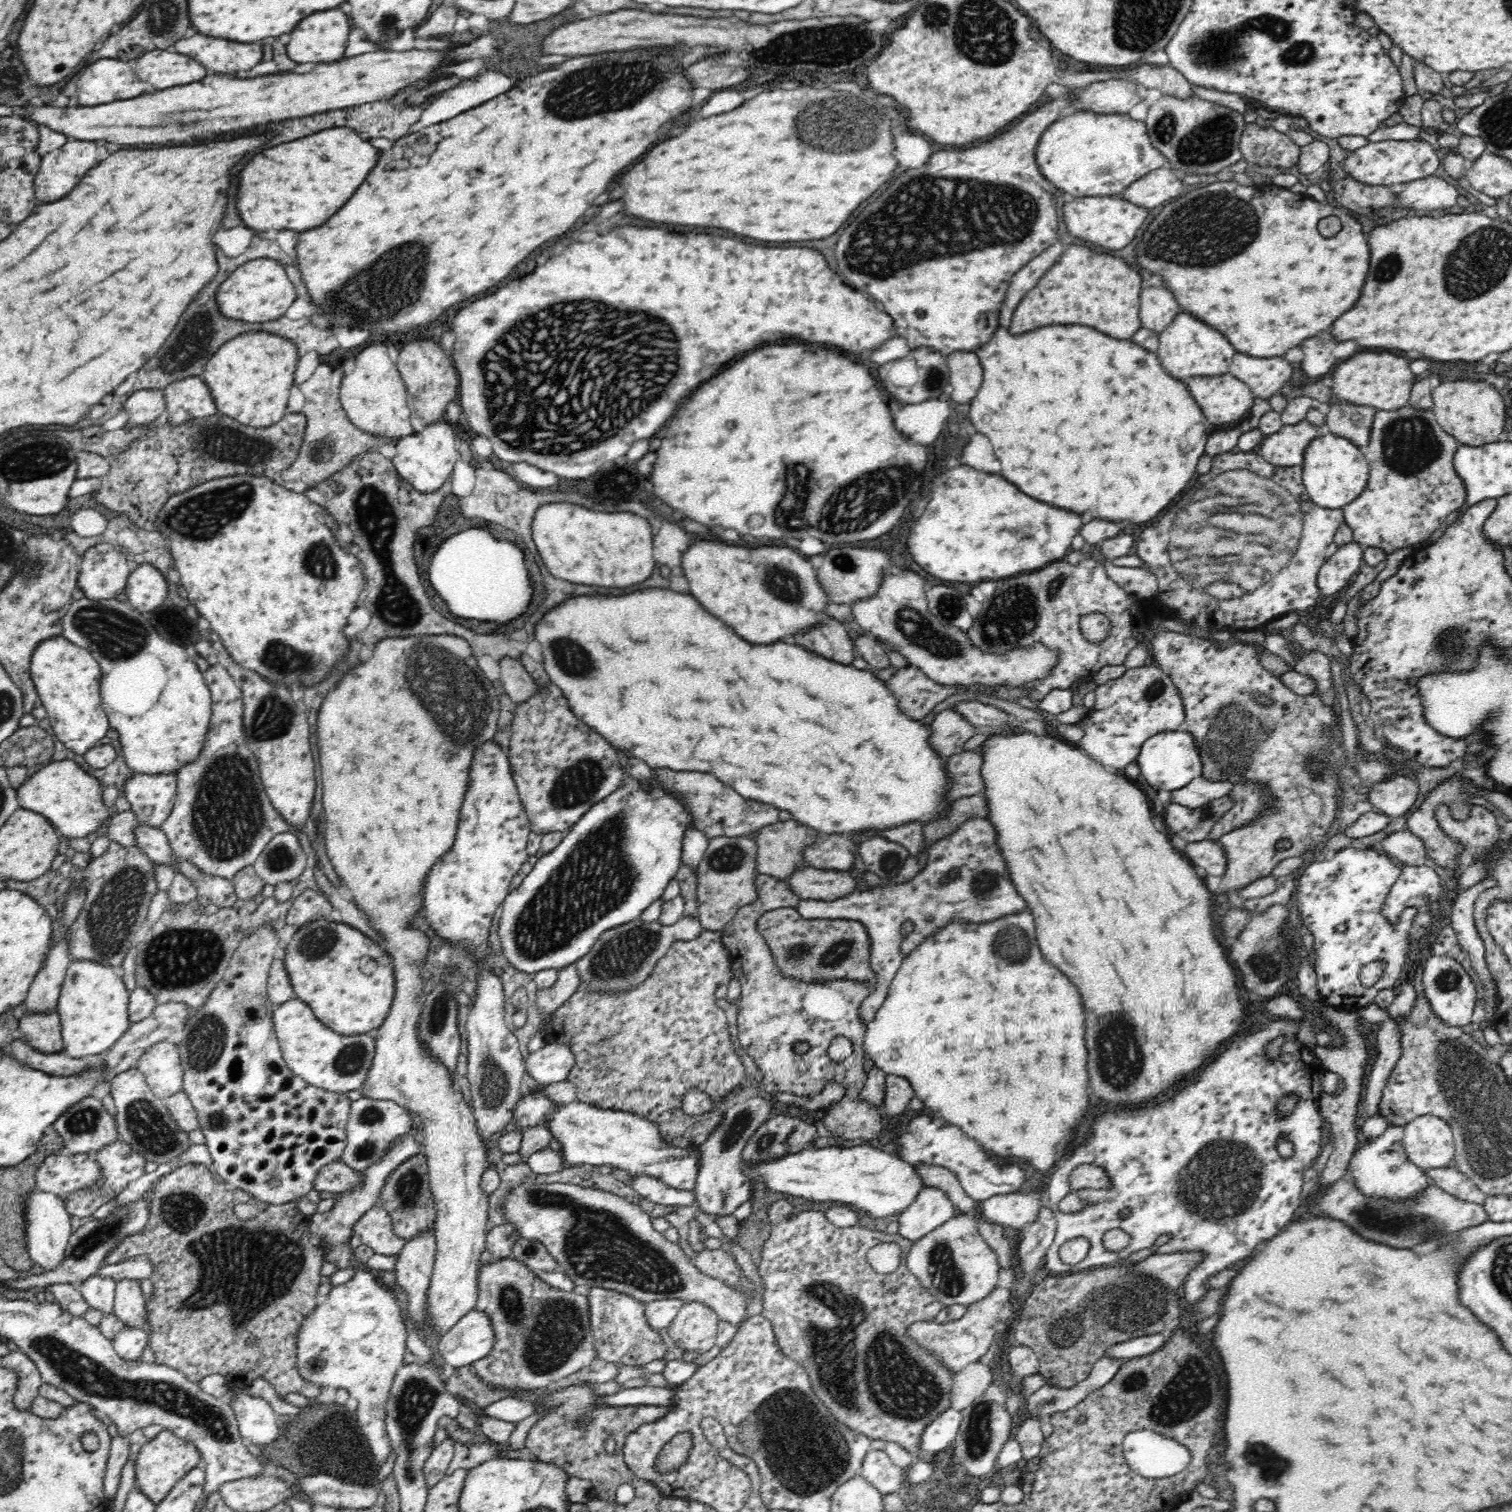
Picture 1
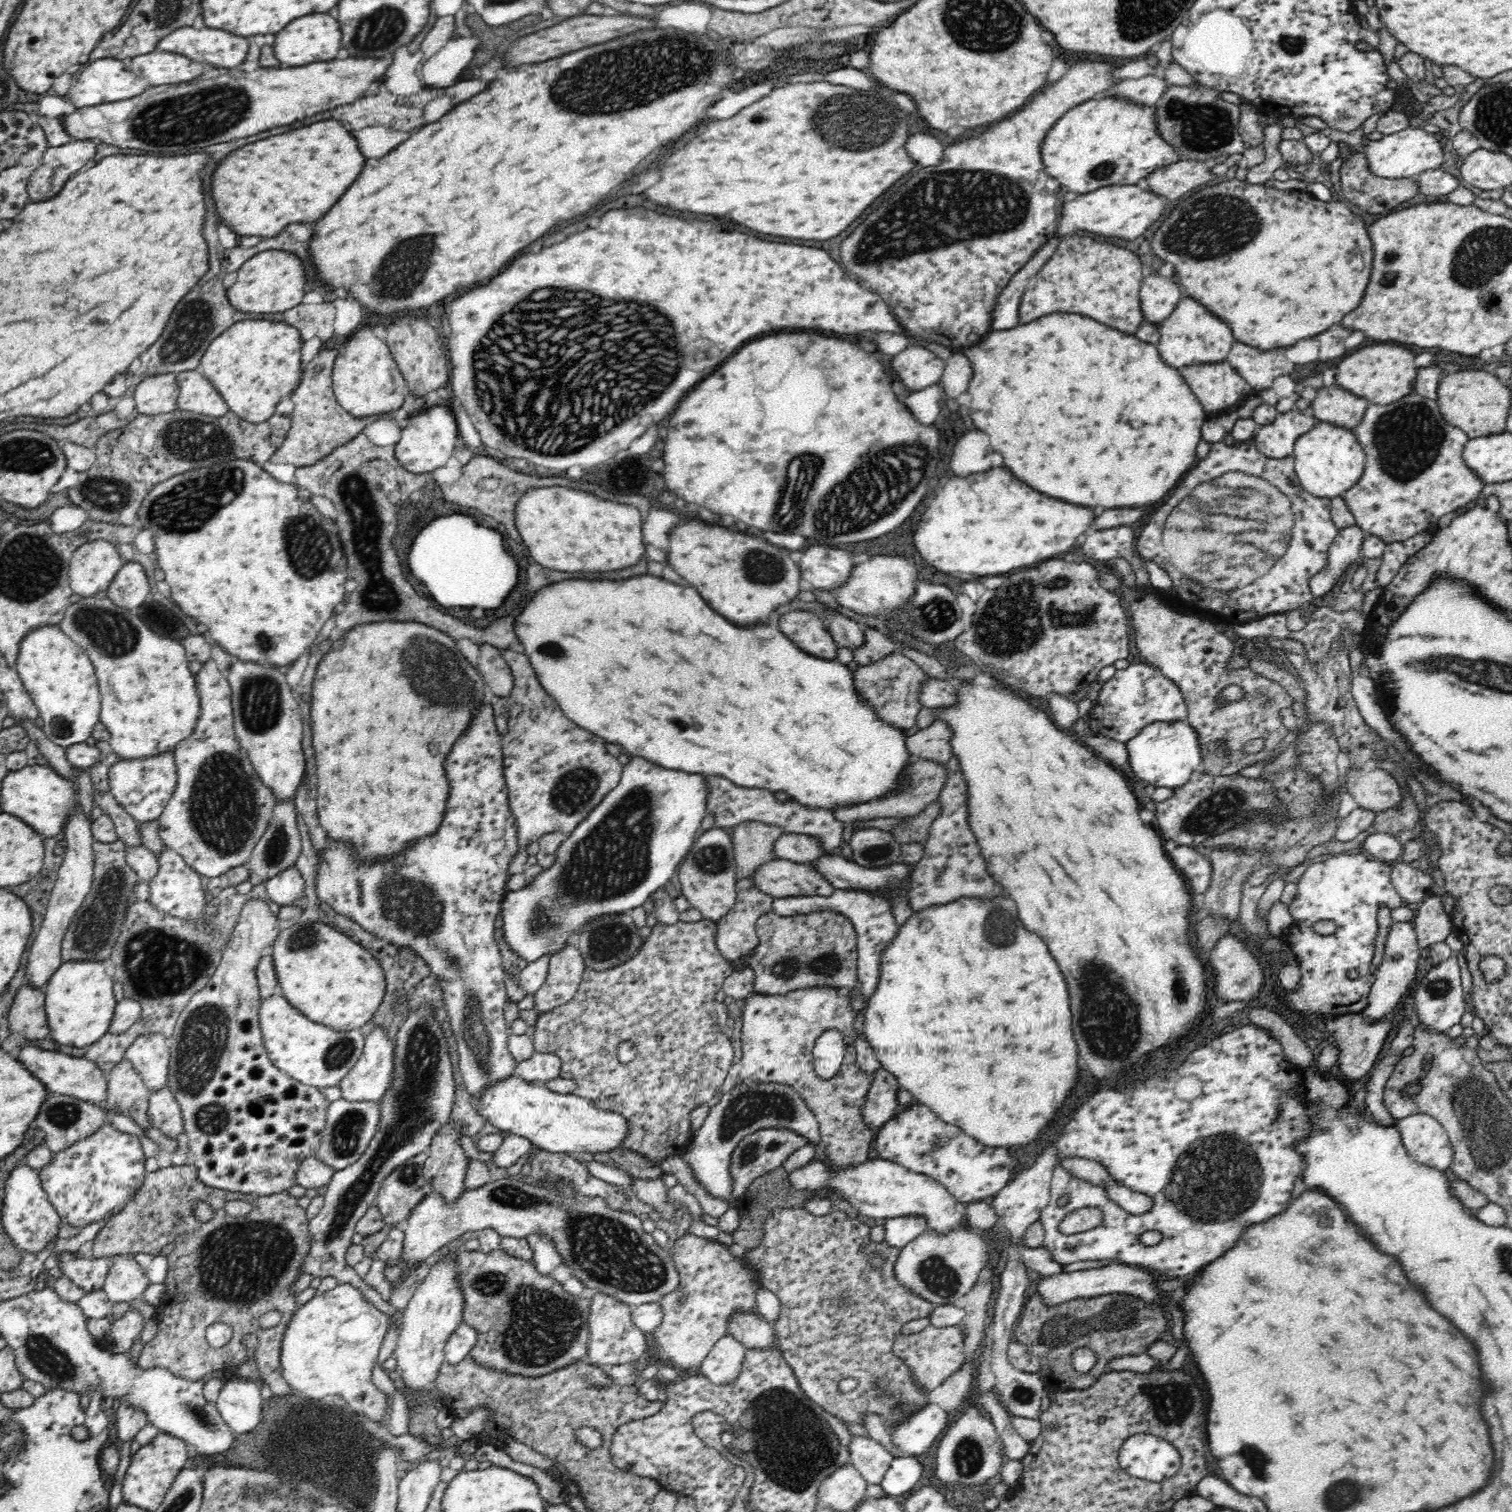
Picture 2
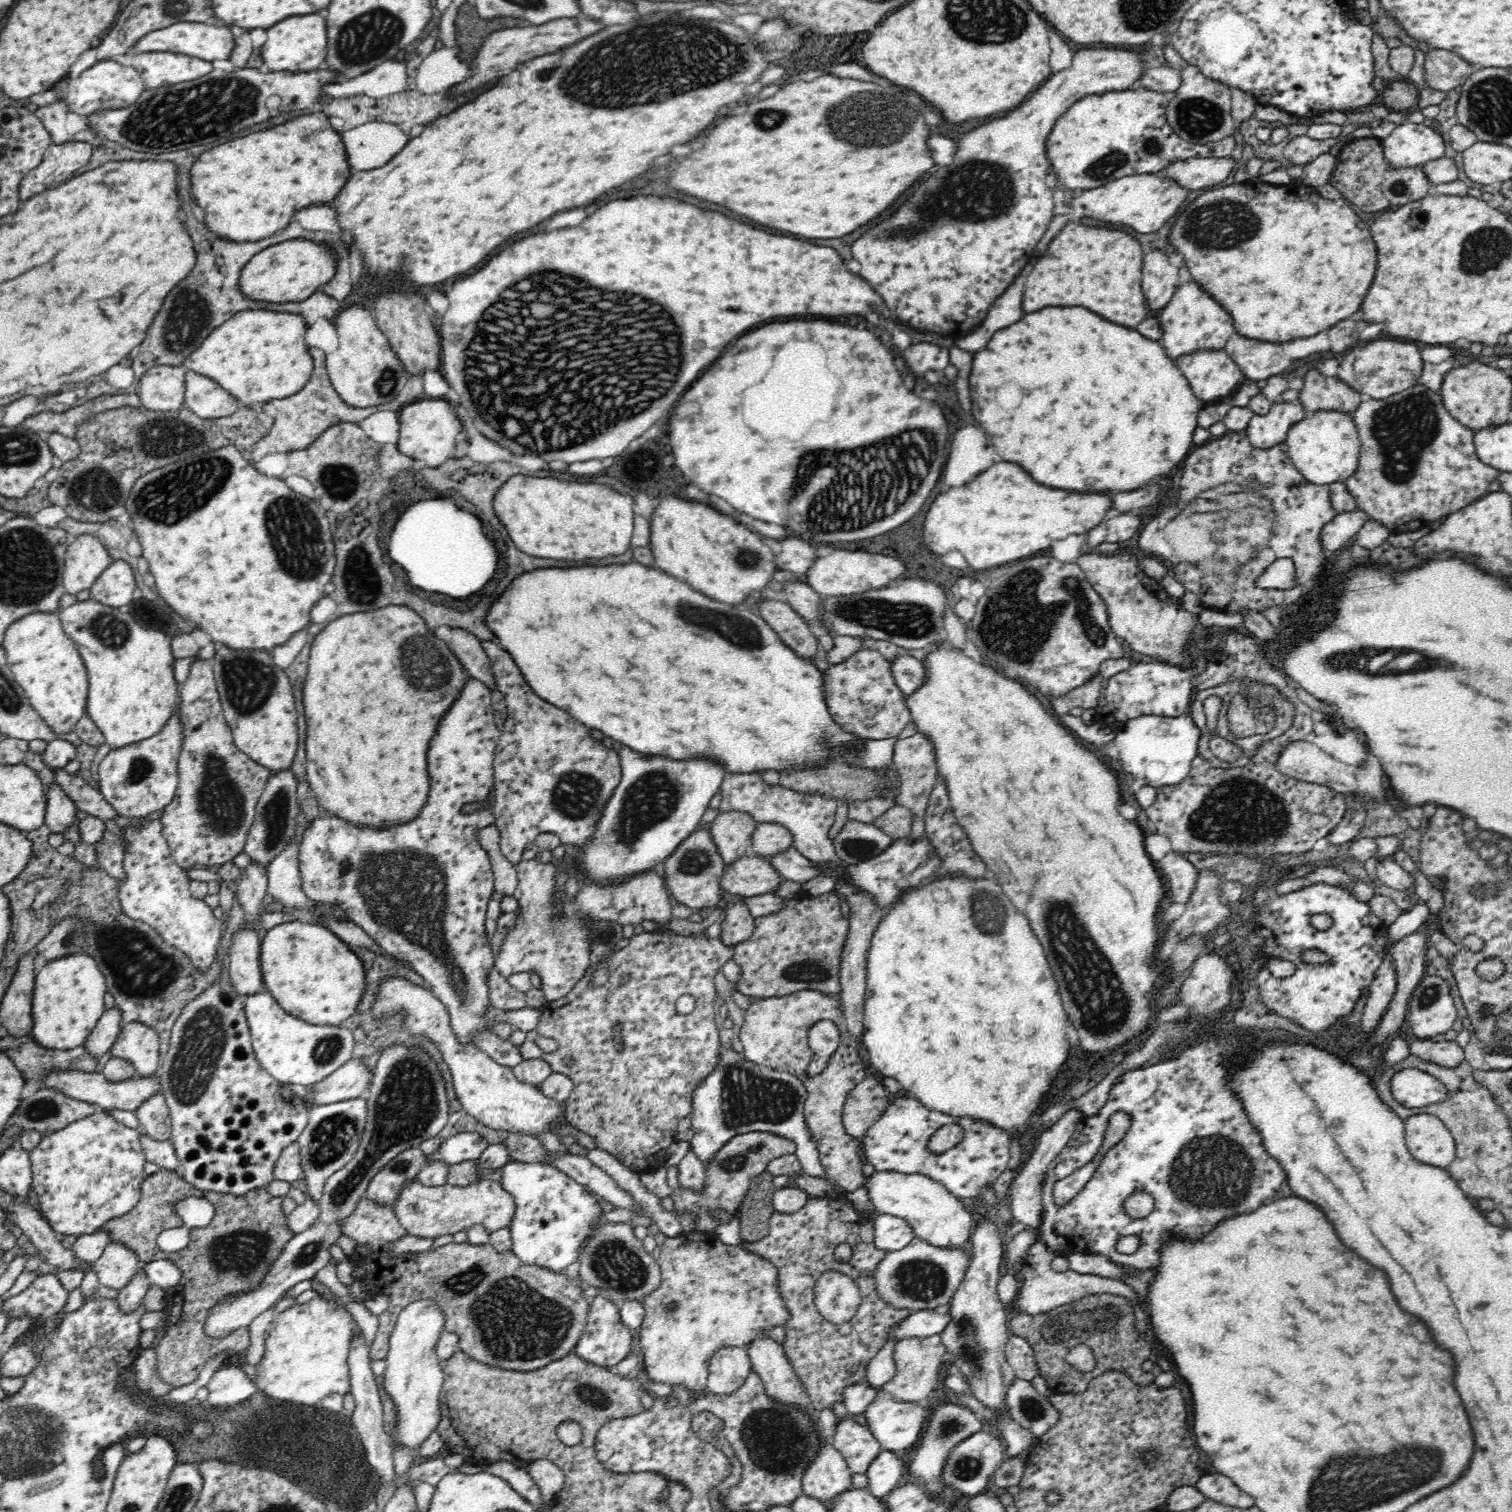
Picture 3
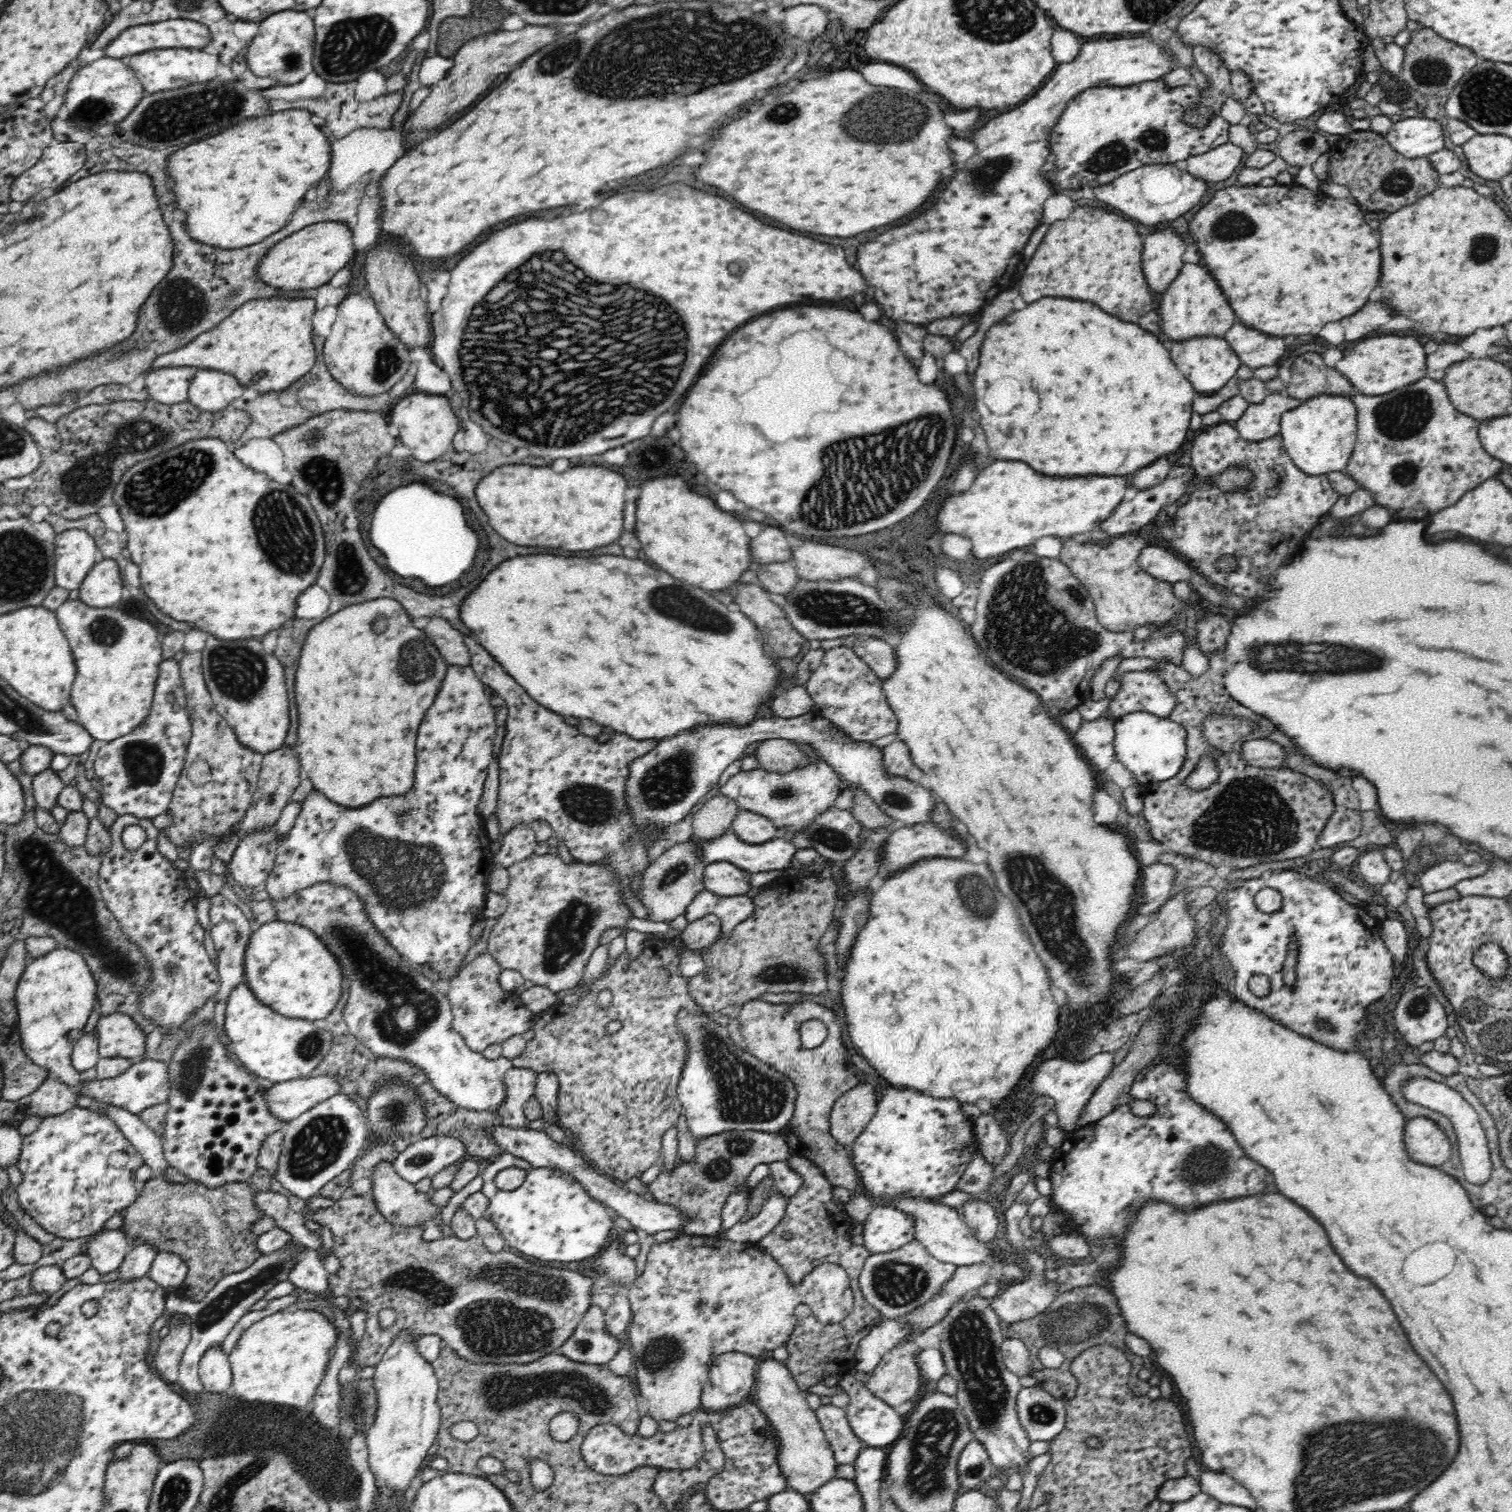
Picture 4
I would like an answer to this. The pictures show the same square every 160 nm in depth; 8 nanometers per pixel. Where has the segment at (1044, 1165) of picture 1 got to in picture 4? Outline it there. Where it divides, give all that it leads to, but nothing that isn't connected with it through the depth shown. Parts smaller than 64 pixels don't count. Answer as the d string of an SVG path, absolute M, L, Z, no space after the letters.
M924 856L924 858L916 860L916 862L912 862L912 864L904 866L904 868L900 868L898 872L883 874L881 877L878 876L869 884L868 890L866 890L866 897L868 897L868 918L866 918L866 926L858 928L858 932L856 932L856 936L854 936L855 942L852 944L852 947L850 947L850 950L848 950L846 964L842 966L841 975L839 976L839 978L841 978L839 1003L844 1009L845 1024L849 1032L848 1036L850 1036L854 1047L857 1048L858 1054L862 1055L862 1058L866 1060L880 1078L885 1078L894 1087L913 1088L913 1090L925 1092L930 1096L937 1096L938 1098L954 1098L958 1100L958 1102L978 1102L978 1100L982 1098L982 1100L988 1100L992 1107L996 1106L996 1104L1002 1104L1002 1102L1006 1100L1006 1096L1014 1092L1014 1086L1020 1084L1020 1080L1024 1078L1024 1074L1030 1070L1032 1062L1036 1062L1034 1056L1040 1054L1040 1052L1044 1052L1048 1046L1052 1046L1052 1042L1054 1042L1056 1036L1058 1036L1060 1026L1058 1026L1058 1004L1054 1002L1054 996L1052 992L1050 992L1050 980L1048 979L1046 967L1042 966L1043 960L1038 958L1038 954L1036 954L1037 951L1035 947L1032 946L1033 943L1026 930L1024 930L1024 926L1022 926L1022 922L1020 922L1020 918L1018 918L1014 906L1008 902L1008 898L1006 898L1002 892L998 892L998 888L996 888L996 883L994 882L994 874L988 870L986 864L973 863L963 858Z

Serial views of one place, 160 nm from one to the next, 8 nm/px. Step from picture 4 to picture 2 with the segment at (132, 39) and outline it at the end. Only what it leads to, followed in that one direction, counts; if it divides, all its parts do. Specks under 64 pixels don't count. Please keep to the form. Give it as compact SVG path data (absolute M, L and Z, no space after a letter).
M176 28L160 40L155 51L184 54L214 68L234 68L244 62L248 42L242 36L216 28Z

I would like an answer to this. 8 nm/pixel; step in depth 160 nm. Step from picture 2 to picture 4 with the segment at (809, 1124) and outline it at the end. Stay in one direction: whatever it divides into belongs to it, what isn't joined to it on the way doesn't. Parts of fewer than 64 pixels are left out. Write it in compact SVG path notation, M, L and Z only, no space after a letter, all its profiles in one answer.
M680 1008L676 1031L684 1037L686 1058L676 1086L683 1116L695 1138L724 1130L783 1132L794 1114L796 1089L785 1075L735 1045L727 1027L704 1013Z

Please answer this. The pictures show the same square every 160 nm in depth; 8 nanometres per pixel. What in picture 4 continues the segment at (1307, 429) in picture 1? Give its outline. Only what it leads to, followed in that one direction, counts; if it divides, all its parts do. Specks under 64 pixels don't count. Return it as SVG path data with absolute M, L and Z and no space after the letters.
M1269 392L1262 402L1248 403L1242 416L1233 423L1234 427L1246 440L1258 442L1270 438L1279 434L1282 414L1296 408L1301 402L1284 392Z

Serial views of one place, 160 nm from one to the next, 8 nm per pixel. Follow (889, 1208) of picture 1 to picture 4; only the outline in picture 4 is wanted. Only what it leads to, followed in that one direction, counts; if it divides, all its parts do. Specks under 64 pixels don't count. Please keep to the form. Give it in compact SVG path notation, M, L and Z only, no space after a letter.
M896 1198L891 1201L898 1210L916 1219L914 1222L915 1239L934 1258L957 1267L967 1267L976 1263L986 1263L993 1257L994 1251L987 1247L987 1242L982 1242L975 1237L973 1230L966 1225L957 1208L926 1198Z

